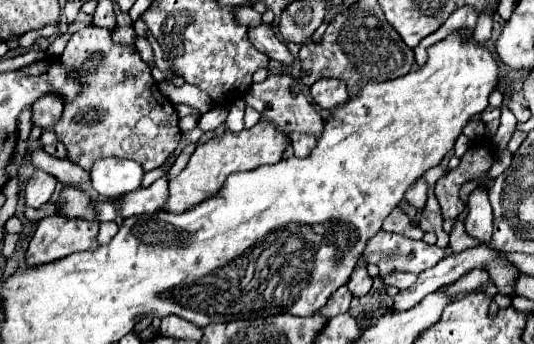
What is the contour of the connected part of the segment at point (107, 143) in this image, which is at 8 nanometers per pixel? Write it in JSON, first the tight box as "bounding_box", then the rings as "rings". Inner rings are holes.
{"bounding_box":[55,25,181,171],"rings":[[[93,25],[79,29],[69,39],[61,61],[69,69],[79,69],[79,65],[95,51],[103,53],[103,63],[95,73],[83,77],[83,91],[75,101],[65,101],[65,111],[55,125],[59,141],[67,147],[67,159],[85,171],[91,169],[99,157],[133,159],[145,171],[163,165],[181,137],[175,105],[159,91],[149,65],[139,57],[139,53],[115,45],[109,29]]]}

